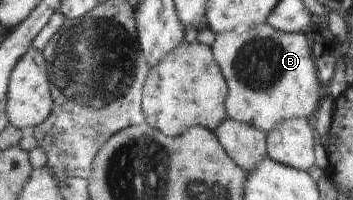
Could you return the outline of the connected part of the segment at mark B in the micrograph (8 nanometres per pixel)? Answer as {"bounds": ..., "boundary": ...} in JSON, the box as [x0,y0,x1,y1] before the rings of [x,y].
{"bounds":[212,24,324,134],"boundary":[[[265,24],[253,27],[246,32],[243,30],[225,31],[225,33],[217,35],[212,49],[229,83],[227,110],[231,119],[259,127],[267,134],[273,133],[273,129],[277,129],[281,125],[281,121],[289,121],[293,118],[314,121],[315,113],[324,98],[324,84],[321,81],[321,71],[312,51],[312,41],[307,39],[306,35],[285,33],[270,24]]]}

